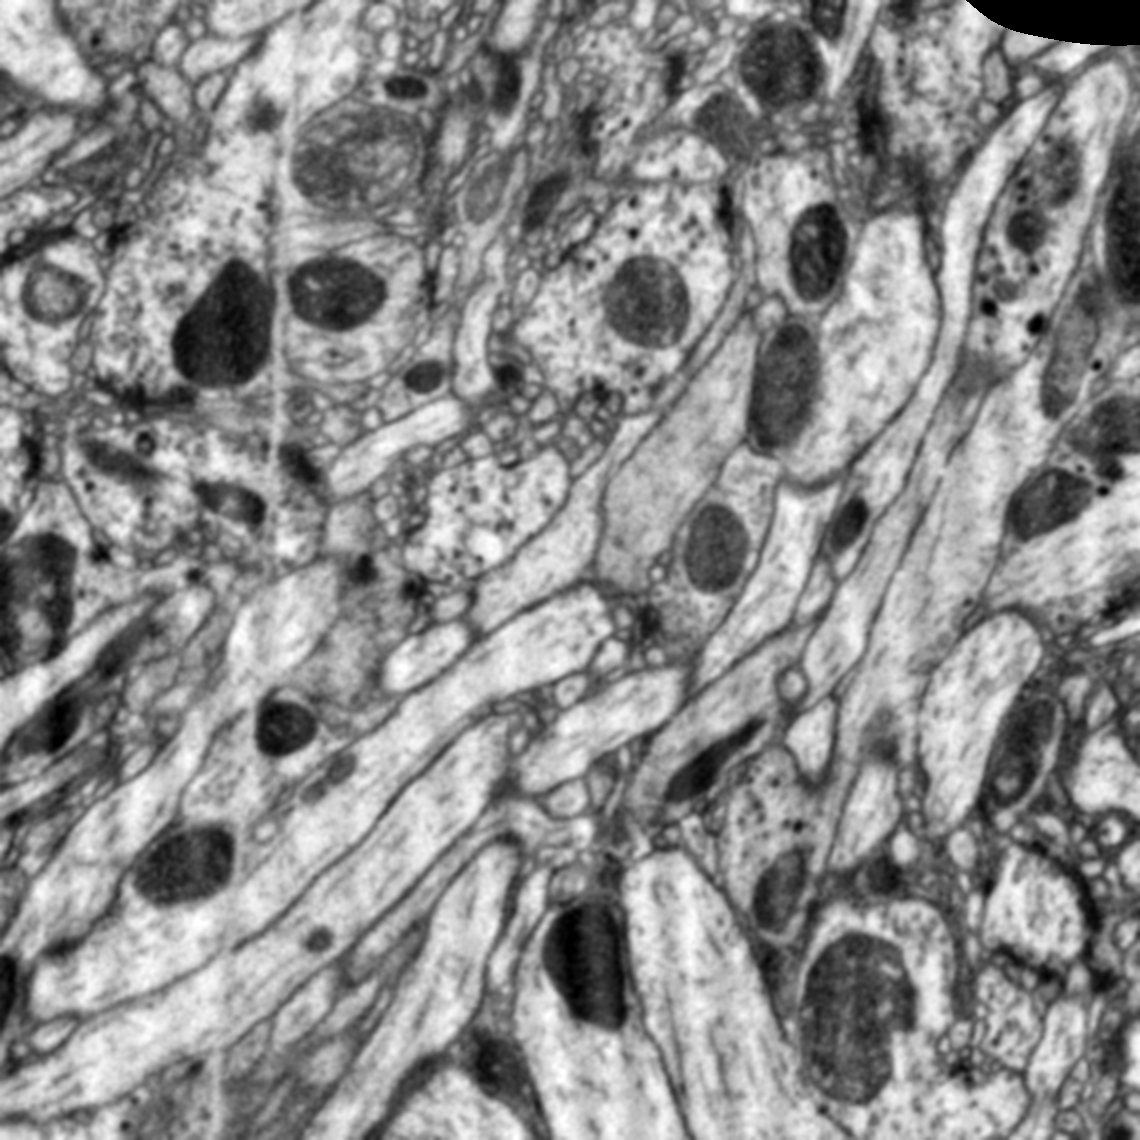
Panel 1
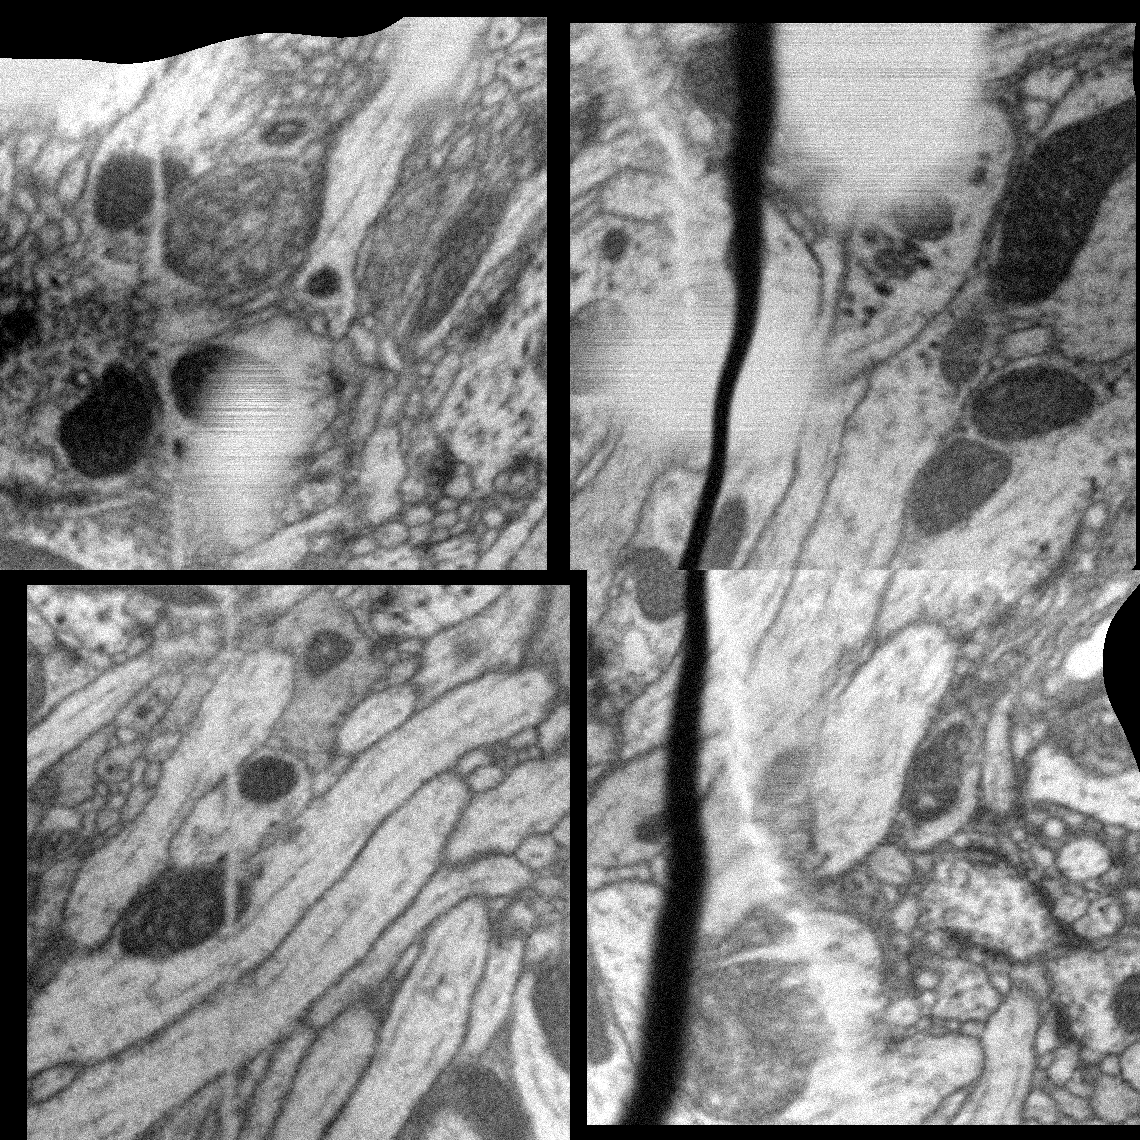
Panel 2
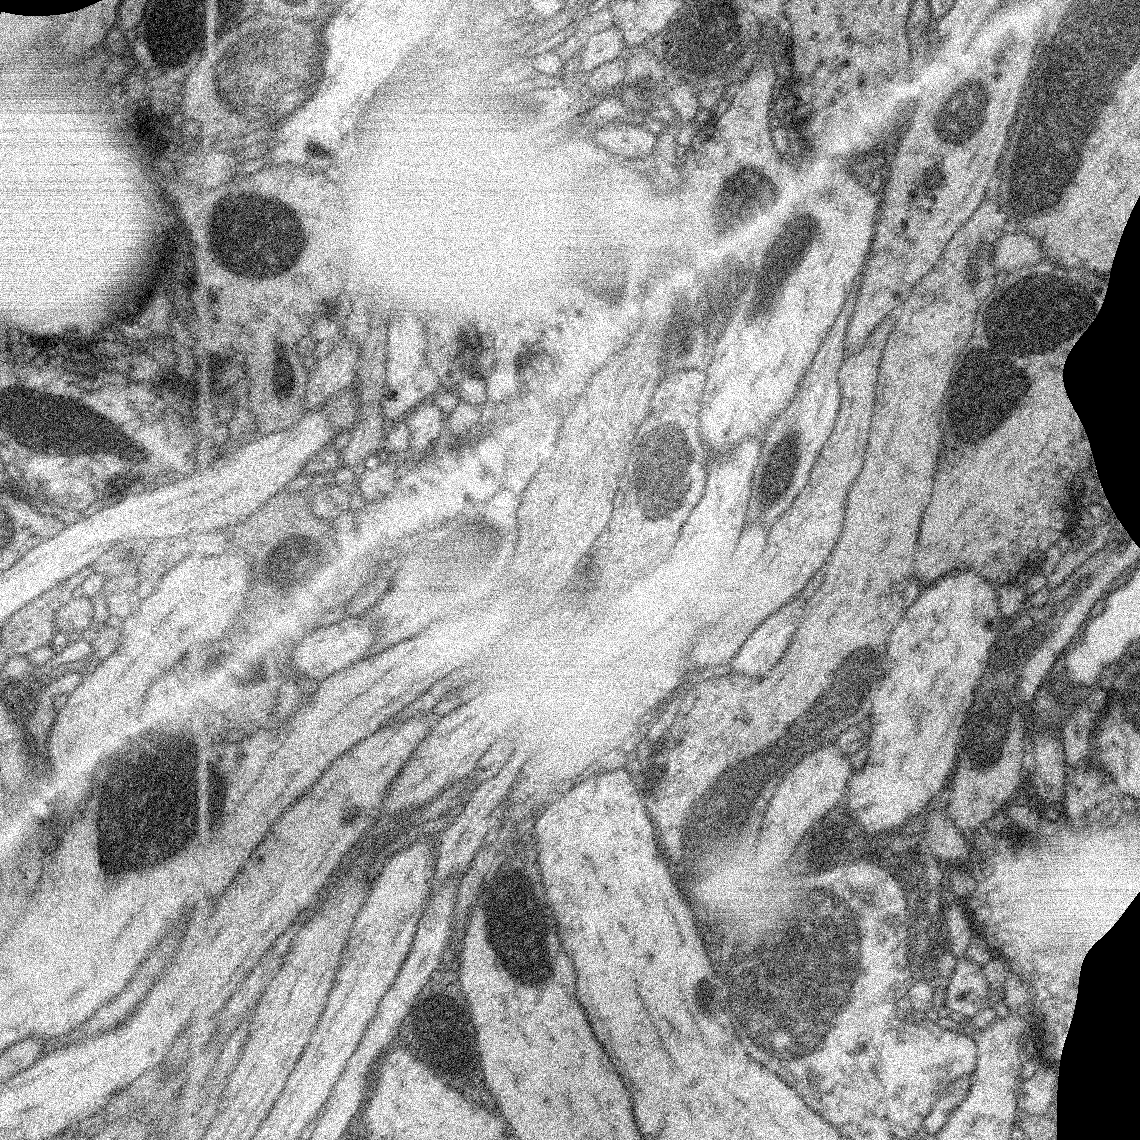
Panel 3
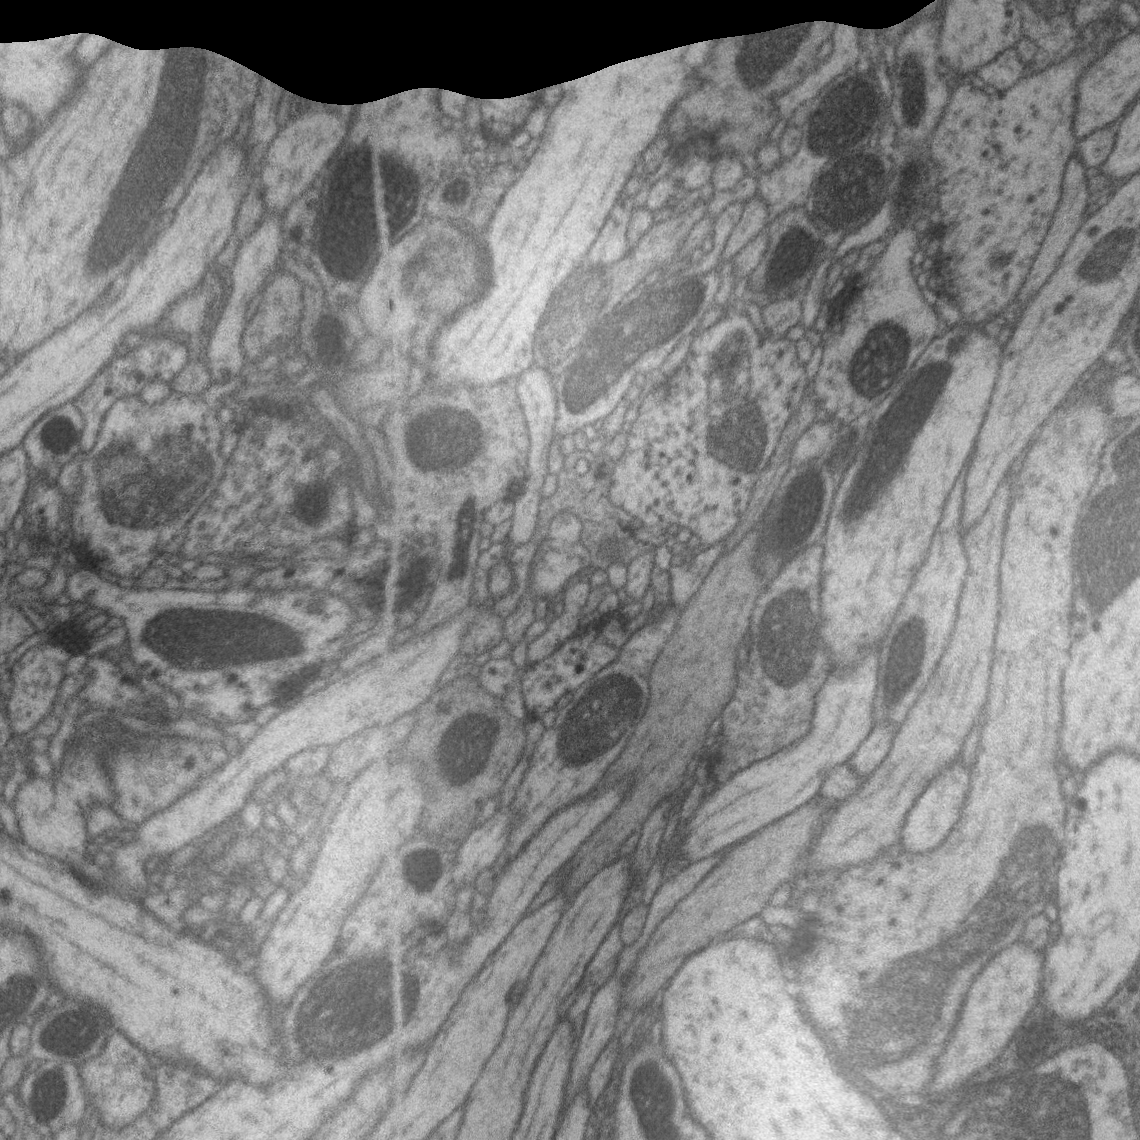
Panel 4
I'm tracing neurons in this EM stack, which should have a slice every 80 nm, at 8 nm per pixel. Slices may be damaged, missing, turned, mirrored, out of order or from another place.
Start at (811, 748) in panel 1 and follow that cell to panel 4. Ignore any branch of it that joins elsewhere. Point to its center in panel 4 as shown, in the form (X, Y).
(938, 811)

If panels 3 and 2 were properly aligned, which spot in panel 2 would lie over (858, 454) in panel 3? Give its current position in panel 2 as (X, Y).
(797, 555)

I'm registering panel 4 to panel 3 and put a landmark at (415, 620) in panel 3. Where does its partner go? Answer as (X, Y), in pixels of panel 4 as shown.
(567, 780)

